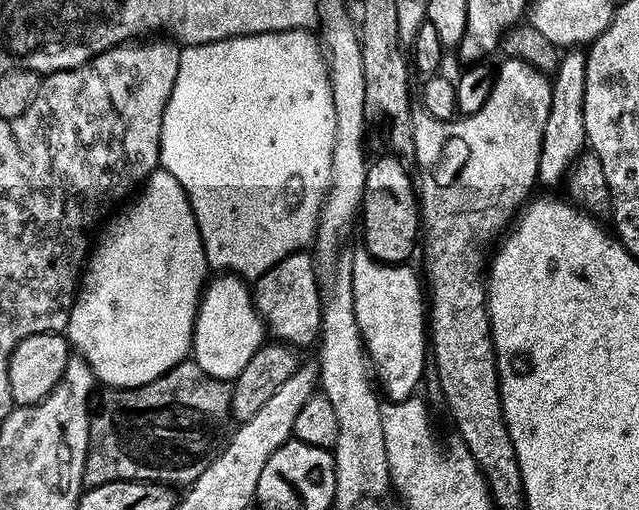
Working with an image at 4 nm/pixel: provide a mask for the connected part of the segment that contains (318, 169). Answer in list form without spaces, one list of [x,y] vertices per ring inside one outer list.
[[[303,30],[257,32],[253,36],[233,37],[205,45],[184,47],[179,53],[177,82],[173,82],[173,94],[165,106],[165,114],[161,122],[159,163],[166,172],[173,174],[173,178],[177,178],[177,182],[181,182],[189,198],[203,239],[208,265],[212,269],[219,268],[215,270],[234,274],[247,282],[265,275],[269,269],[277,266],[277,262],[281,262],[289,254],[306,249],[314,241],[315,233],[319,231],[319,212],[323,208],[323,199],[327,196],[327,189],[331,187],[331,155],[337,126],[331,81],[320,47],[318,50],[306,34],[308,33]]]

